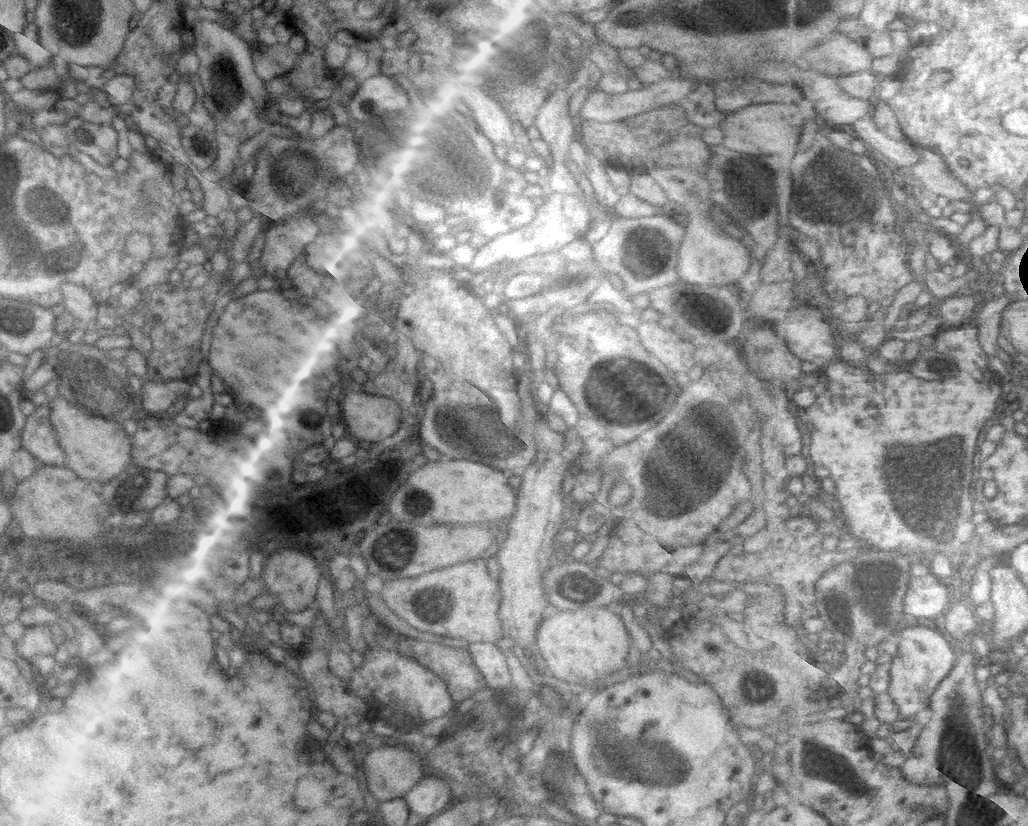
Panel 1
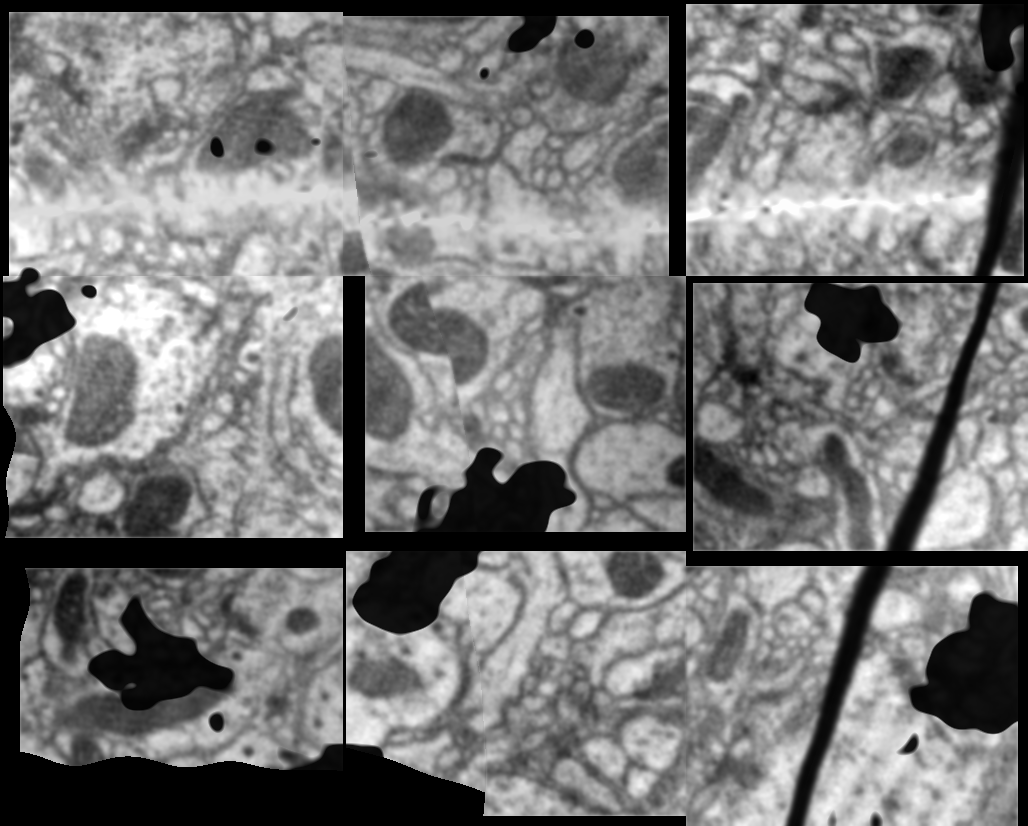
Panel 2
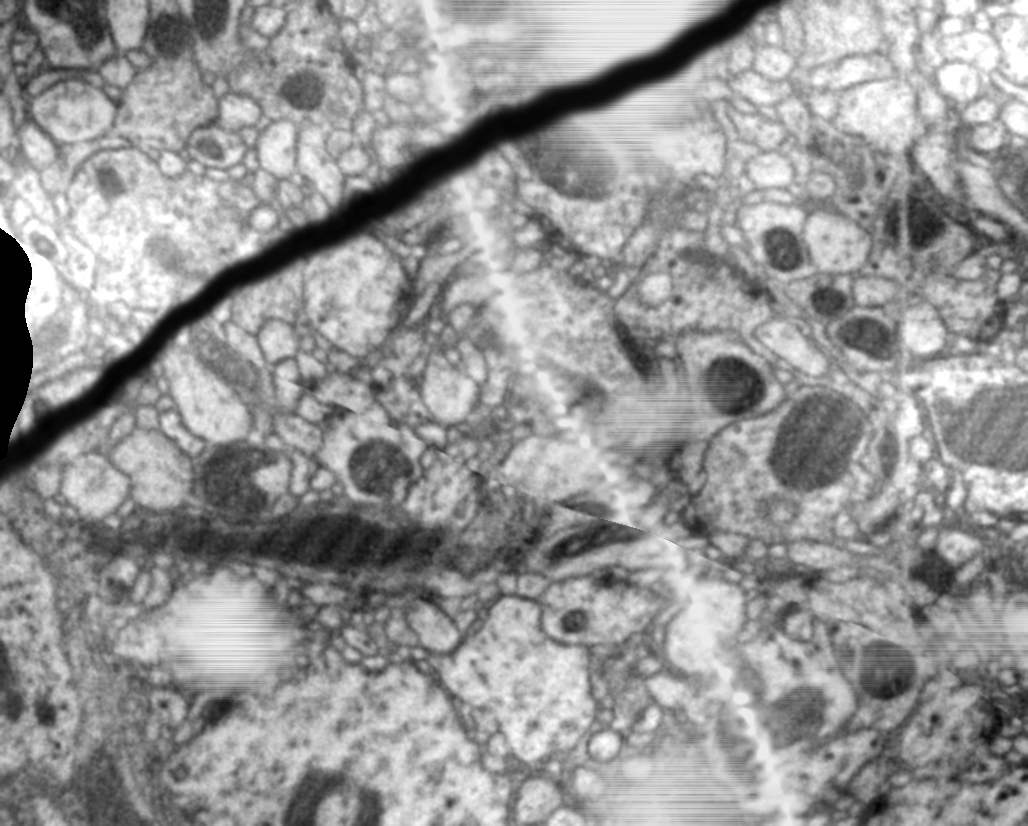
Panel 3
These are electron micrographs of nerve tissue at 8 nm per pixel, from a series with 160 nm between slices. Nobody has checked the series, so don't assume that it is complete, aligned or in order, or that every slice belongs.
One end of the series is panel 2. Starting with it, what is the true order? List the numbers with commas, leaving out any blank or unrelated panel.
2, 1, 3

